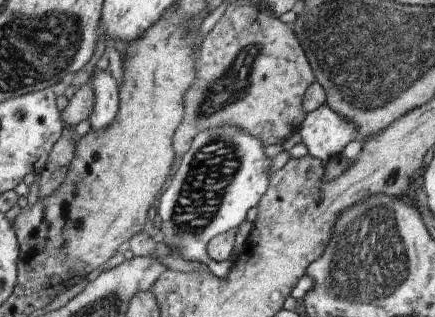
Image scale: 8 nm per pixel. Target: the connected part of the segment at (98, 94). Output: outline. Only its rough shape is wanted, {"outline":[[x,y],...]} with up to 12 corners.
{"outline":[[94,68],[88,84],[93,109],[91,129],[114,120],[118,89],[108,68]]}

